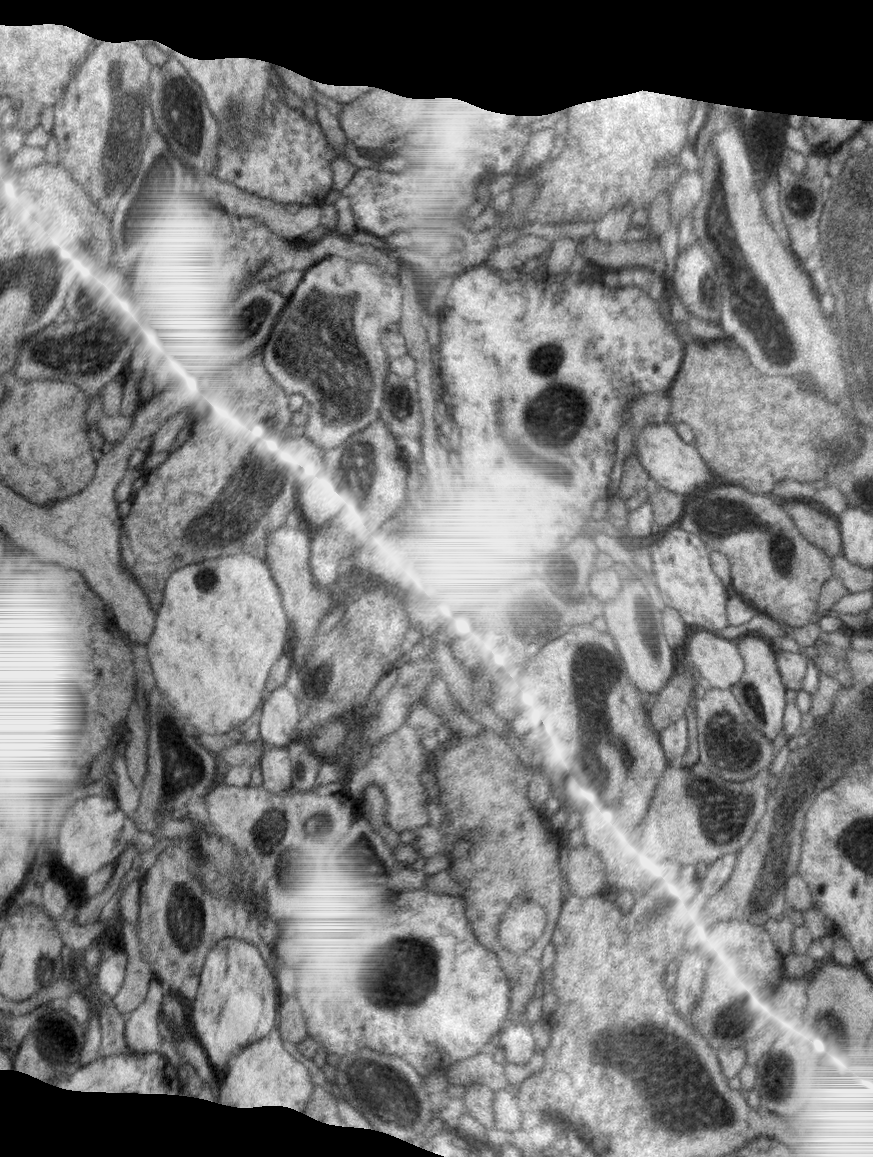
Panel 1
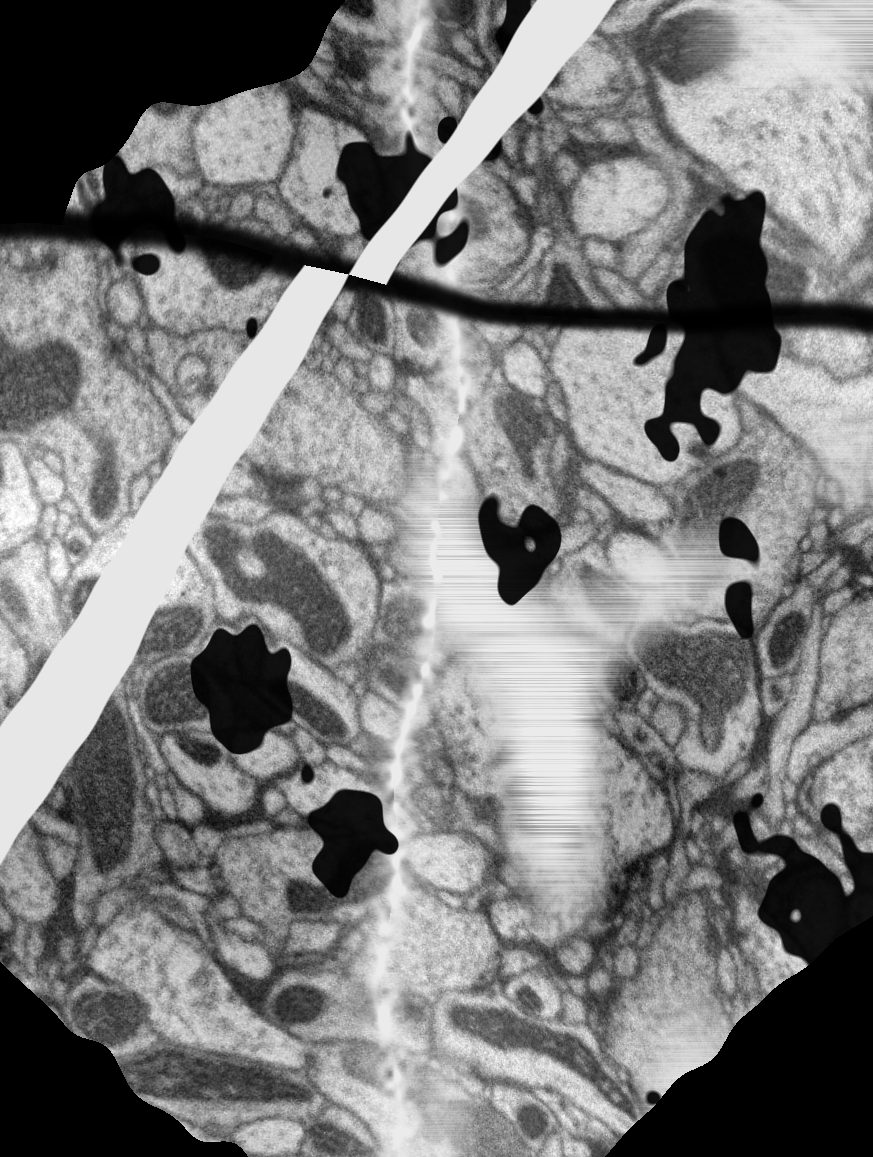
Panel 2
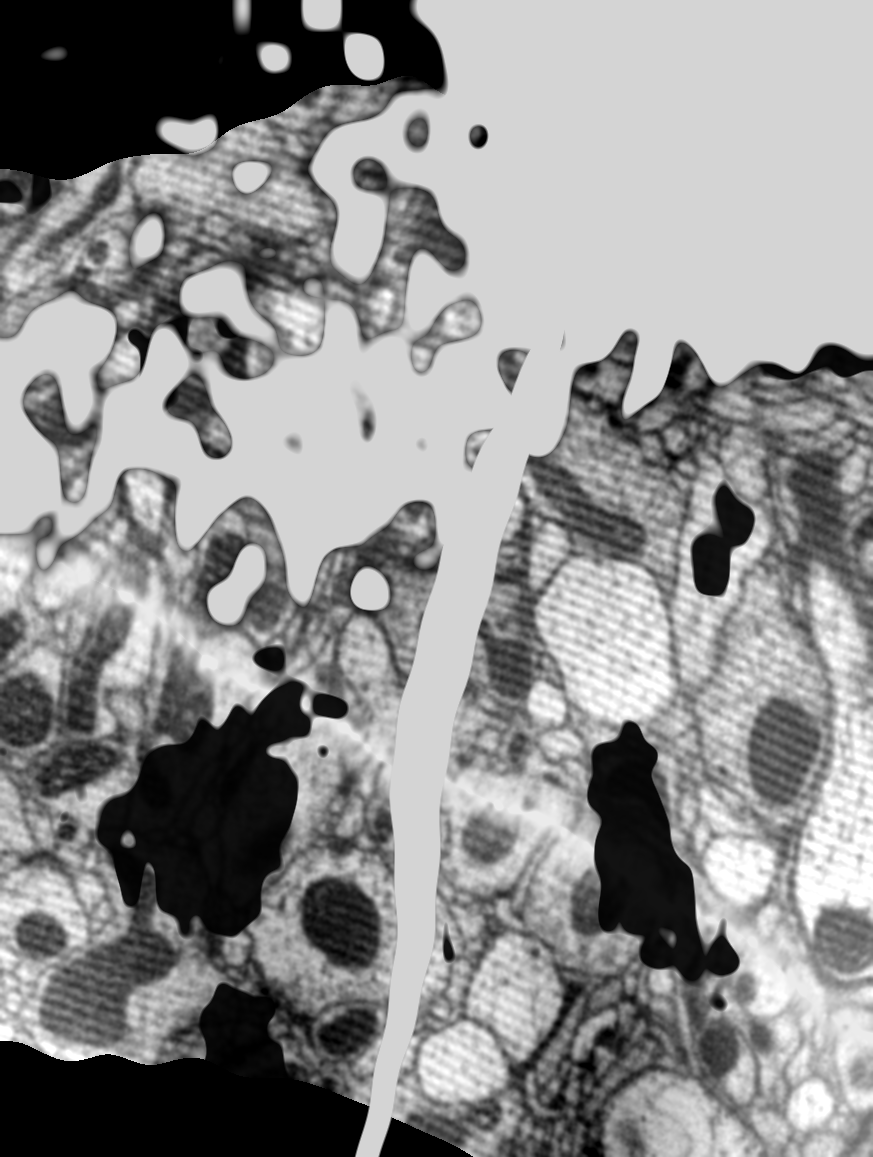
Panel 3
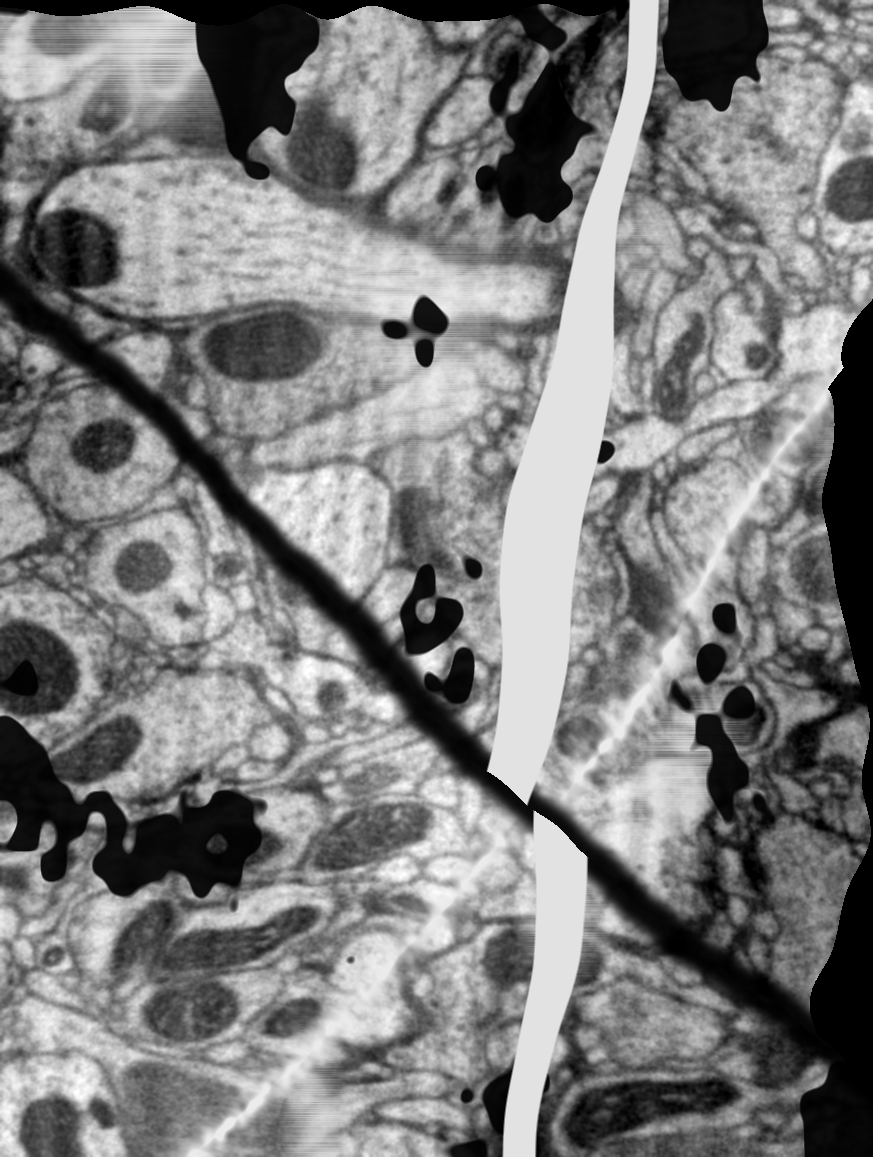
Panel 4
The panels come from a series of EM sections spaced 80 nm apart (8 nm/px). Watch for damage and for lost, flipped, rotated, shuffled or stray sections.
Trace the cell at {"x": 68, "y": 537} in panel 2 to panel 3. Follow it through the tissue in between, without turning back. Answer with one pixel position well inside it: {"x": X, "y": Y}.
{"x": 70, "y": 833}

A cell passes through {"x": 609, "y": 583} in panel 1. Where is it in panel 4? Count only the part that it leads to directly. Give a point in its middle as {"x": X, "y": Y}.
{"x": 403, "y": 868}

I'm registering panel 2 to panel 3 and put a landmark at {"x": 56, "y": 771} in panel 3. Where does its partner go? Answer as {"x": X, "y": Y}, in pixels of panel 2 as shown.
{"x": 165, "y": 629}

